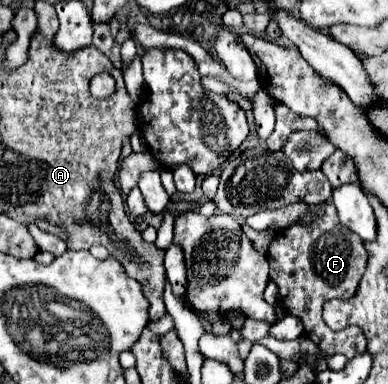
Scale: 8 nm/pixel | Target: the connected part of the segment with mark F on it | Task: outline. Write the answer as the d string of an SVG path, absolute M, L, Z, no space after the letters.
M330 203L312 205L316 207L316 221L310 227L290 225L280 229L270 243L268 261L270 261L270 279L278 285L280 305L286 307L290 315L296 315L304 321L306 335L330 357L334 353L342 353L348 359L366 351L364 335L358 327L348 327L342 331L332 331L322 321L322 305L324 301L338 297L350 299L356 293L356 287L364 275L368 253L364 249L364 241L344 229L336 217L336 209Z

